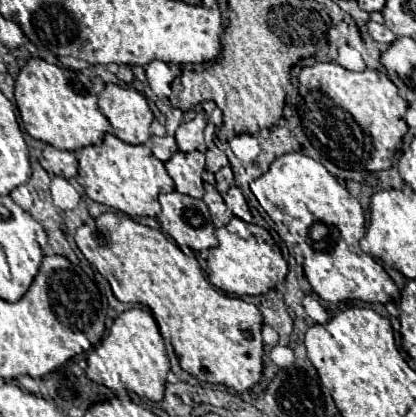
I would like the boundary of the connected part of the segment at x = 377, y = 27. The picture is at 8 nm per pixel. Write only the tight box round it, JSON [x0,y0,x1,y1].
[368,21,396,45]

